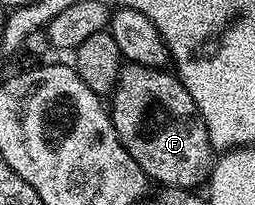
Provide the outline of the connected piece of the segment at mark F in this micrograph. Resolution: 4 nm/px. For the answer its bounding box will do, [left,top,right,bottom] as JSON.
[110,62,213,189]

